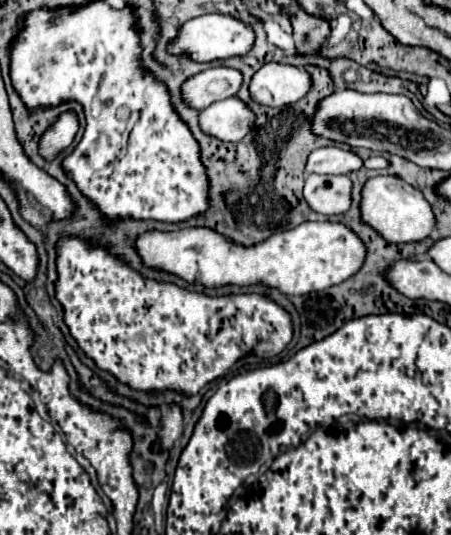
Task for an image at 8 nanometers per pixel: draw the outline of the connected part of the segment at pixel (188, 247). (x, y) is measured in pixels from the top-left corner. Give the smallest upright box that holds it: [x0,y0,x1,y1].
[137,221,367,297]

